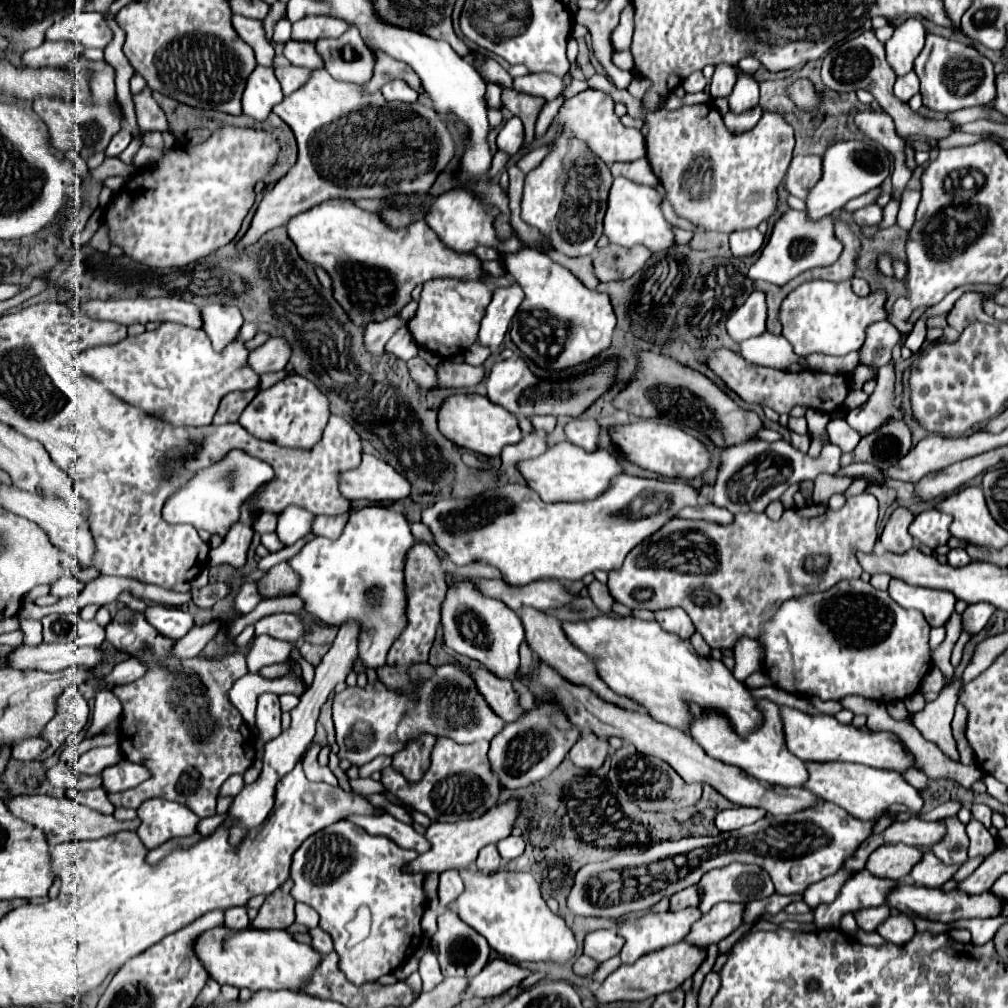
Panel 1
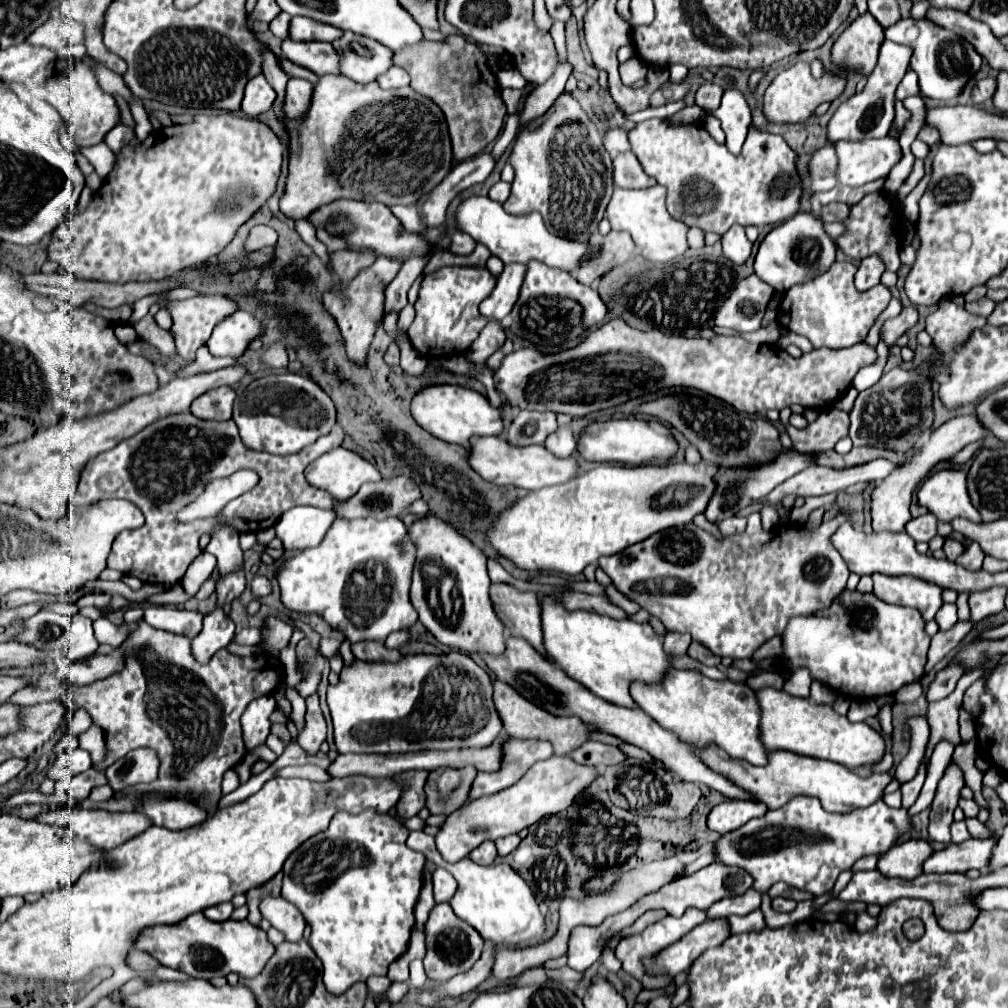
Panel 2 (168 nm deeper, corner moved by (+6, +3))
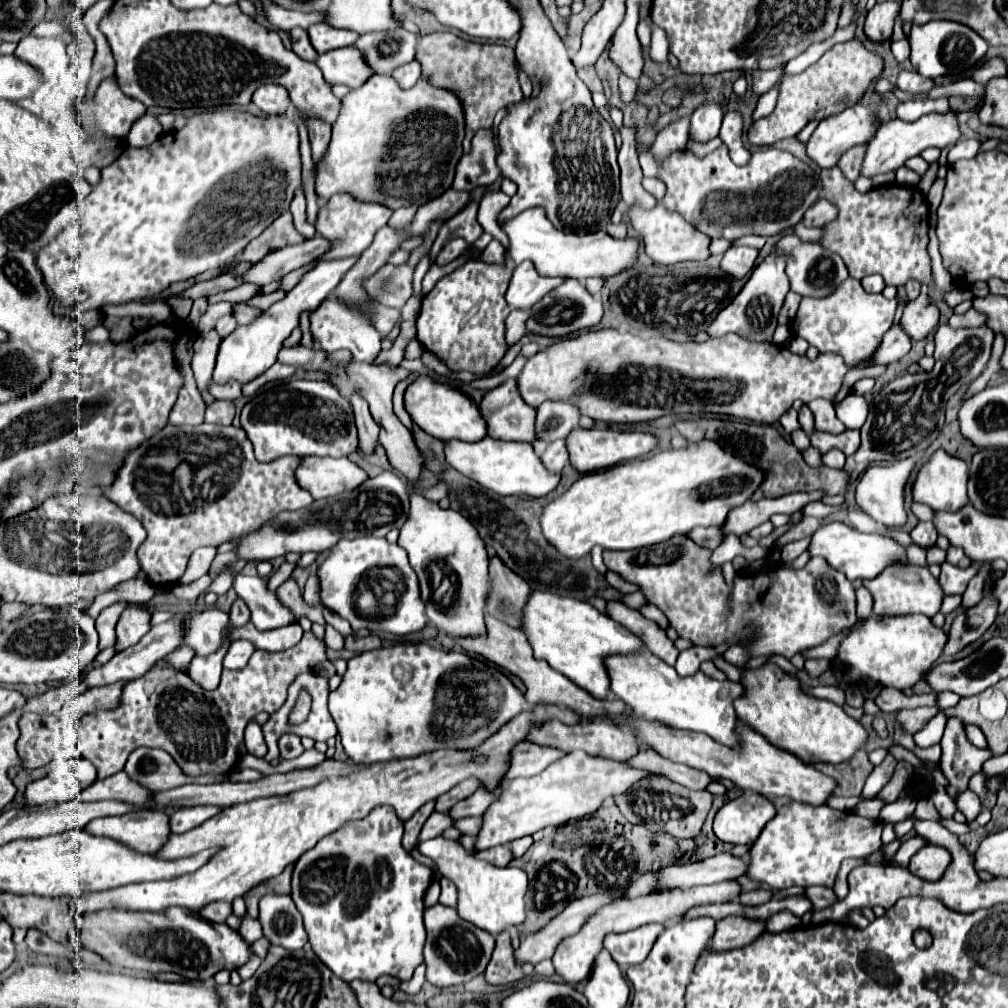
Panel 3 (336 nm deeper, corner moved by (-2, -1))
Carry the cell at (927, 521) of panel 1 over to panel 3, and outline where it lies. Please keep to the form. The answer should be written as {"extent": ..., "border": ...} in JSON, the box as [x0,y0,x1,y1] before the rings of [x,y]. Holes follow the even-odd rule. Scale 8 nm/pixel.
{"extent":[911,522,939,548],"border":[[[919,522],[919,524],[911,530],[911,538],[913,538],[913,542],[919,544],[921,548],[935,546],[937,536],[939,536],[939,534],[937,534],[933,522]]]}

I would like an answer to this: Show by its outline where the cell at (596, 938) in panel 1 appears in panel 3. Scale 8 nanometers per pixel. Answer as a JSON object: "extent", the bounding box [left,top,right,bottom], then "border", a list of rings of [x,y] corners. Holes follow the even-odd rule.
{"extent":[553,882,741,984],"border":[[[721,882],[705,888],[689,888],[689,890],[671,890],[671,892],[659,892],[659,894],[649,894],[649,896],[639,896],[639,898],[629,898],[629,900],[615,900],[603,908],[599,908],[589,920],[581,926],[581,930],[573,936],[567,936],[561,940],[561,944],[555,950],[553,956],[553,966],[555,974],[559,974],[567,984],[577,984],[589,978],[589,972],[593,968],[593,960],[597,952],[603,948],[603,938],[611,932],[627,932],[635,930],[643,924],[659,922],[659,924],[673,924],[677,918],[681,918],[689,908],[699,906],[699,904],[719,904],[719,902],[729,902],[737,900],[741,888],[737,882]]]}

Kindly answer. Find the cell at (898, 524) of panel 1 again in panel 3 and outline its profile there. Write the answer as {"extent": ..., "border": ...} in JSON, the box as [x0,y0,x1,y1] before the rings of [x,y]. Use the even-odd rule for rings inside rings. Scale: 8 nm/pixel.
{"extent":[857,458,915,528],"border":[[[913,458],[901,460],[893,466],[871,466],[865,470],[865,474],[861,476],[859,484],[857,484],[857,504],[861,510],[865,510],[875,522],[887,526],[887,528],[897,528],[903,526],[907,522],[907,512],[905,512],[905,504],[903,504],[903,486],[911,474],[915,466]]]}

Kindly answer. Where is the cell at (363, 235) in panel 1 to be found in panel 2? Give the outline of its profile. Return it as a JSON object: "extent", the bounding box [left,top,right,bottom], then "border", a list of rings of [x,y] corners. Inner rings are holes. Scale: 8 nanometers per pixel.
{"extent":[307,200,433,262],"border":[[[337,200],[331,204],[325,204],[323,208],[319,208],[317,212],[313,212],[311,216],[307,216],[307,220],[311,224],[315,224],[315,228],[323,228],[333,216],[347,216],[347,220],[351,222],[351,232],[345,232],[341,238],[347,242],[349,248],[353,250],[371,250],[375,256],[387,256],[389,260],[399,260],[405,262],[409,258],[415,256],[427,256],[433,252],[433,244],[417,232],[407,232],[405,228],[401,228],[401,222],[393,216],[393,212],[379,202],[357,202],[357,200]]]}

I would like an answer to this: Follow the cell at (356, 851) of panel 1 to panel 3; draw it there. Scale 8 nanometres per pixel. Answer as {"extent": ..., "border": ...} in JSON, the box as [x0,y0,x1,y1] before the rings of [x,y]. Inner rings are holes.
{"extent":[291,806,433,982],"border":[[[375,806],[363,820],[347,824],[341,832],[325,836],[325,840],[305,852],[305,856],[295,864],[291,898],[303,916],[313,952],[343,982],[375,982],[383,974],[397,980],[409,980],[413,970],[423,962],[423,894],[431,884],[433,872],[403,850],[401,838],[403,822],[397,820],[393,808]]]}

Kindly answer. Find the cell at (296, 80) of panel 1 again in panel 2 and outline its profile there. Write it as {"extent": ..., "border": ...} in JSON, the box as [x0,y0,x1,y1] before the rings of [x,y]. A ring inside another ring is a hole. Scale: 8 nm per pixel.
{"extent":[283,78,313,116],"border":[[[291,78],[285,88],[285,100],[283,110],[289,116],[301,116],[305,112],[305,102],[309,102],[309,96],[313,94],[313,84],[303,78]]]}

